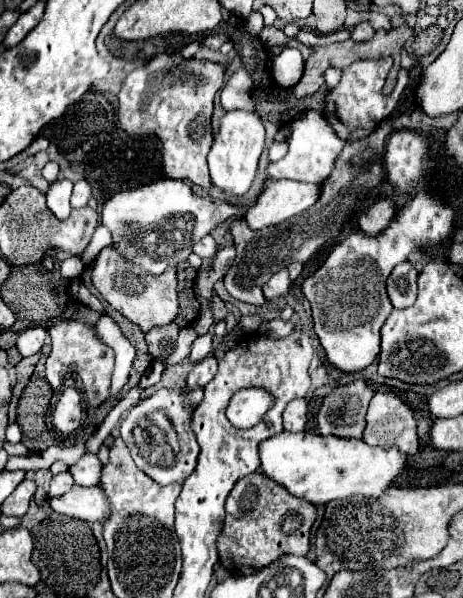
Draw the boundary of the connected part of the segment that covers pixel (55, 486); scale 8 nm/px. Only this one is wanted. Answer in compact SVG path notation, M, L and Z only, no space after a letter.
M61 472L61 474L53 476L51 488L49 488L49 498L63 496L71 486L73 486L73 476L71 476L71 472Z

